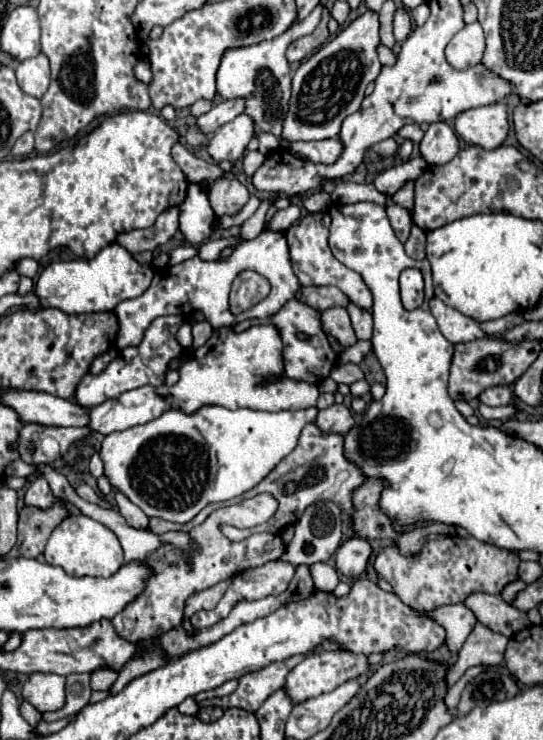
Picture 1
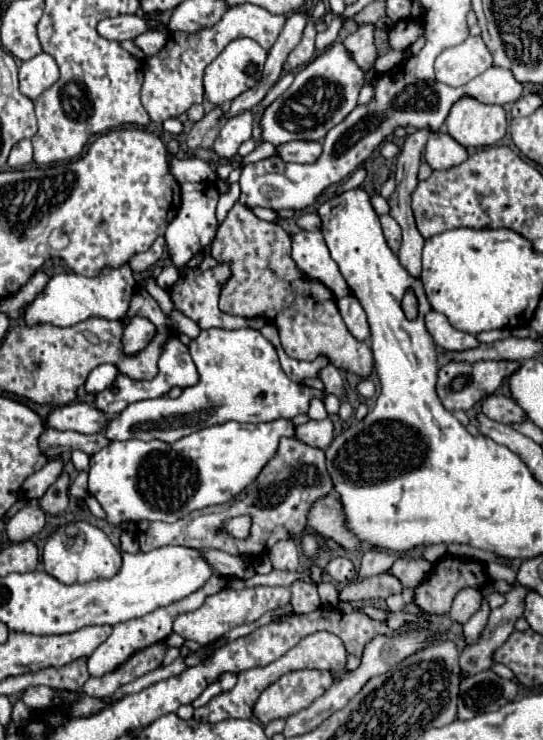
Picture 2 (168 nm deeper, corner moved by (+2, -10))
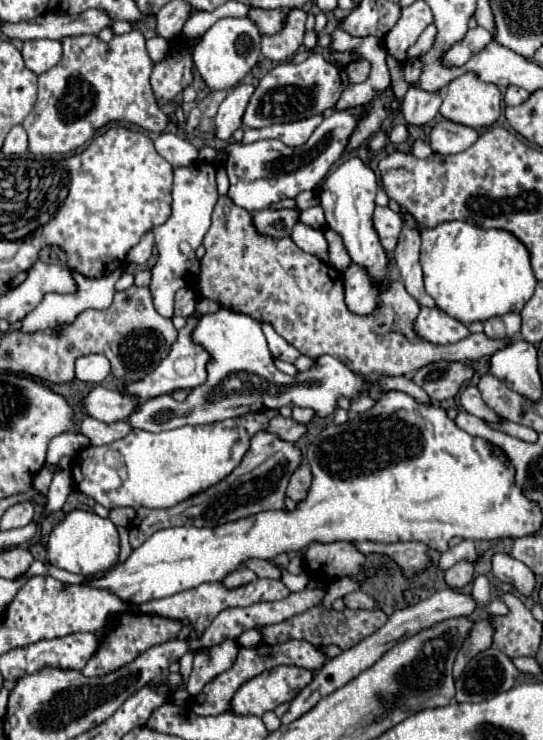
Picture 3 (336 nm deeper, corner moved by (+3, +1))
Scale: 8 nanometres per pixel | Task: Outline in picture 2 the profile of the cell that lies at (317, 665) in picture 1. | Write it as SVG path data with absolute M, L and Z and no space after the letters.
M325 670L287 672L259 696L253 712L261 724L275 718L287 718L303 708L309 708L315 698L323 696L325 690L331 688L333 680L333 674Z

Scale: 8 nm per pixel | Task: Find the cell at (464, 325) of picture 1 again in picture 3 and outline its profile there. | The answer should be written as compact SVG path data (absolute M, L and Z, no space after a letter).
M422 309L414 321L414 331L420 339L432 345L450 345L470 335L464 323L452 319L440 309Z

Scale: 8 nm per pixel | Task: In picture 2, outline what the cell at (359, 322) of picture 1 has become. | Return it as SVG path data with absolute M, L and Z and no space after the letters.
M345 296L341 300L337 300L339 312L345 320L347 330L357 338L357 340L367 340L369 338L369 324L367 324L367 316L365 310L361 308L359 300L355 296Z

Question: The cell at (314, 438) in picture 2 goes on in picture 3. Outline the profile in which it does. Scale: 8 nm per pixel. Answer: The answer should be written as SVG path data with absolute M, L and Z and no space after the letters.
M280 415L272 417L268 427L266 427L268 433L274 433L278 435L282 441L290 441L290 443L296 443L304 433L306 433L306 425L300 425L292 419L284 419Z

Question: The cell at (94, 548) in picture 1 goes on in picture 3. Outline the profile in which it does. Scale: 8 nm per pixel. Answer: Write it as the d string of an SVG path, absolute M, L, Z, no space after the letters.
M74 509L70 511L50 533L48 539L48 561L64 571L92 575L100 571L108 571L116 565L120 553L118 529L110 519L102 519L92 511Z

